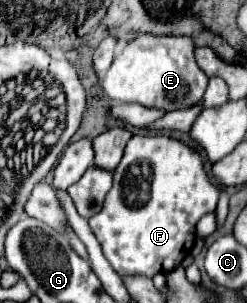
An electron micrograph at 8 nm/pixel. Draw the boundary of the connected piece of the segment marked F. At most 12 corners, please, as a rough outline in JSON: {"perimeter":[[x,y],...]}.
{"perimeter":[[134,135],[90,227],[120,277],[190,255],[218,187],[198,149]]}

